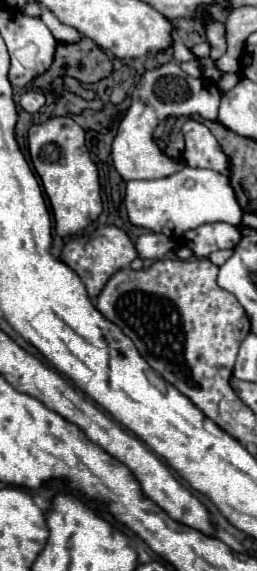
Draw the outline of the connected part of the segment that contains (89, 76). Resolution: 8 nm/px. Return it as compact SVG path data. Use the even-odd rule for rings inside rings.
M82 36L78 44L58 44L56 58L52 66L34 78L34 88L44 90L52 84L52 80L60 76L72 76L80 82L92 84L106 78L112 70L112 58L100 50L90 38Z

